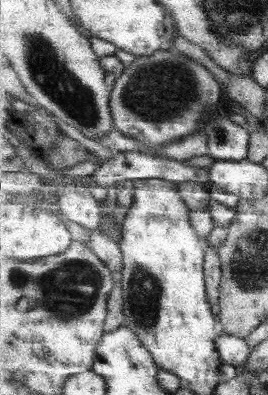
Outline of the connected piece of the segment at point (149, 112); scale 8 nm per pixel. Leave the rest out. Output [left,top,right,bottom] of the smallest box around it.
[111,47,224,150]

